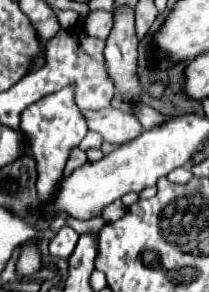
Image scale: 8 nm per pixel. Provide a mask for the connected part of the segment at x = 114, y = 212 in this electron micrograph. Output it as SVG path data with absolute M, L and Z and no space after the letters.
M112 202L108 208L104 208L102 218L104 218L104 222L112 222L112 220L118 220L124 212L126 212L126 208L122 202Z

